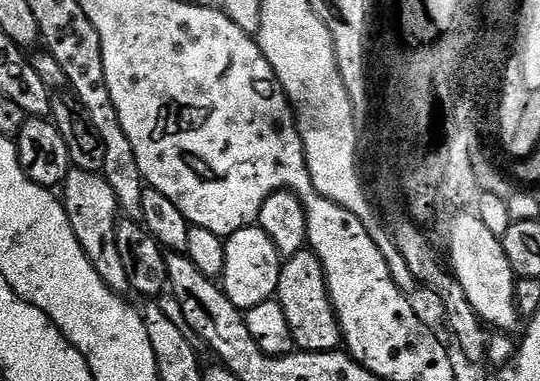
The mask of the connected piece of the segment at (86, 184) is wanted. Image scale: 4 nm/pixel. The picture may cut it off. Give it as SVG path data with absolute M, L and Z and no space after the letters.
M72 168L62 183L63 190L62 201L68 212L68 219L71 220L84 251L88 253L92 267L111 290L127 291L130 286L129 274L120 255L119 244L116 243L118 203L112 183L103 173Z

